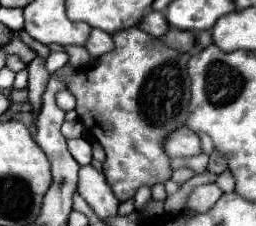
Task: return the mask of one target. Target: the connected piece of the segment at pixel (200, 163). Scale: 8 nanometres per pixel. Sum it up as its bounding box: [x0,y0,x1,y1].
[171,154,209,173]

